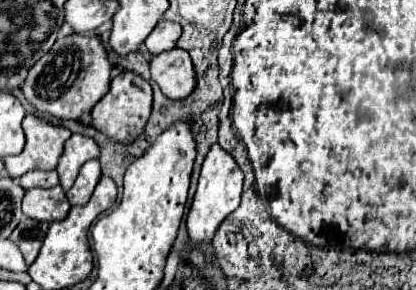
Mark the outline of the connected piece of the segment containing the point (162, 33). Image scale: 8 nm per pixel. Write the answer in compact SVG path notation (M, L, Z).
M162 19L154 31L146 37L144 41L144 47L152 53L152 55L158 55L158 53L164 53L164 51L170 51L176 47L176 41L180 39L182 35L182 27L174 21L166 21Z

